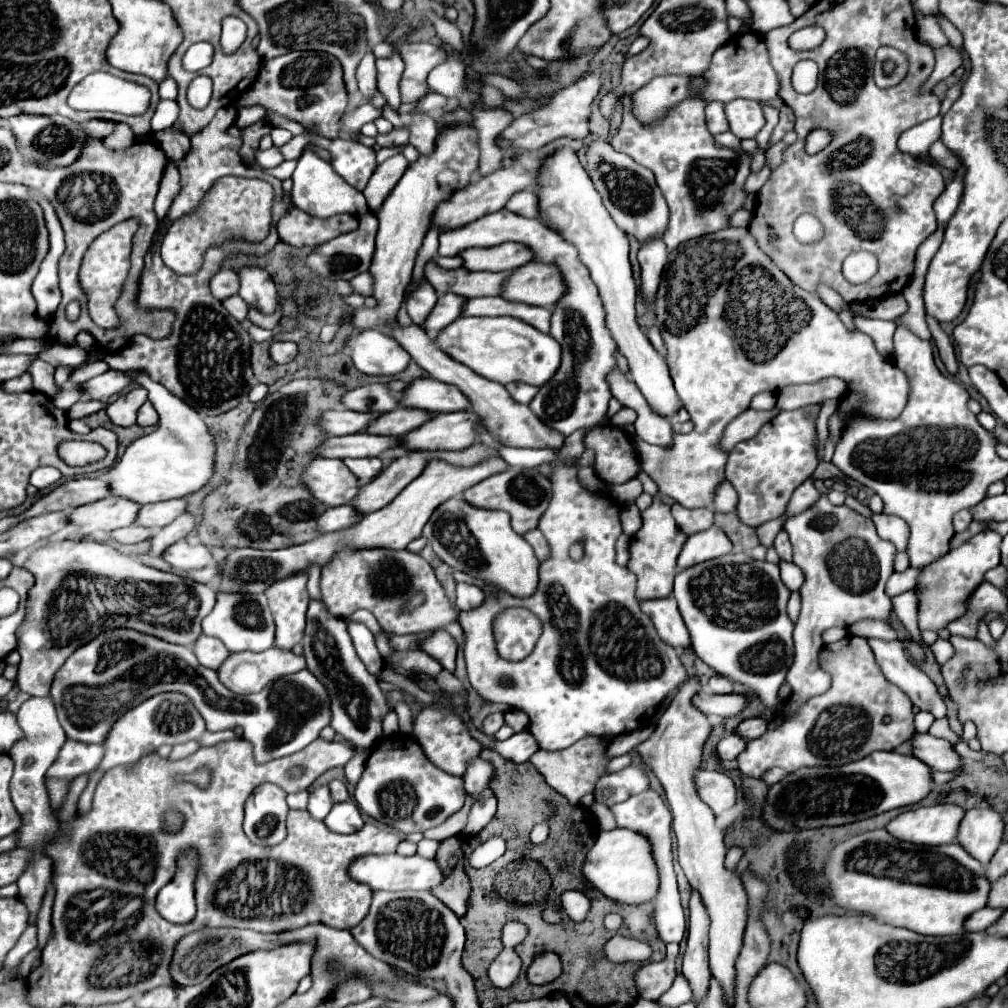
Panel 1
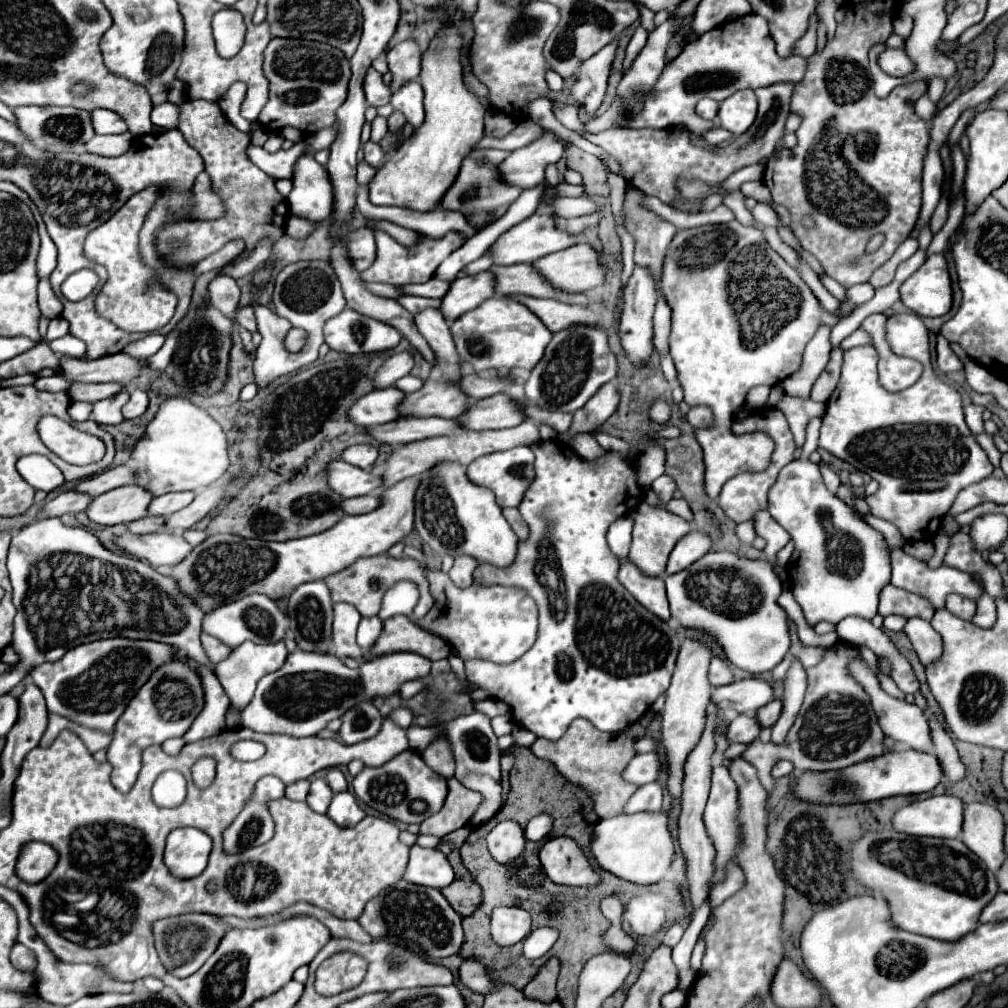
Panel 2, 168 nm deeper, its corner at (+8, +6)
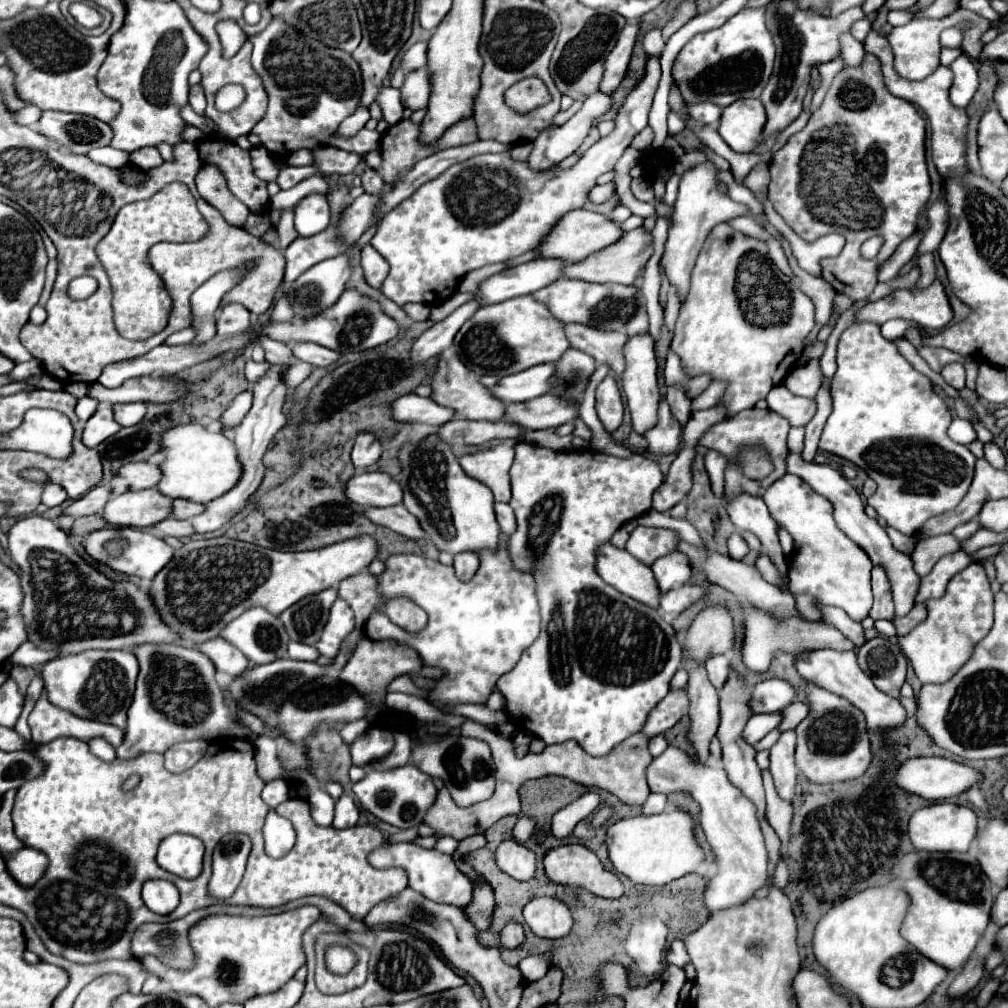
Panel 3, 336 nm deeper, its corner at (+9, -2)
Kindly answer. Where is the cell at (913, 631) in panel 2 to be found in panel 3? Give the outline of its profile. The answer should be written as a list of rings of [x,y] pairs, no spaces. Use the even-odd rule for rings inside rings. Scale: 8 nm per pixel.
[[[973,562],[965,570],[955,574],[949,580],[943,598],[927,600],[927,610],[929,618],[897,640],[903,654],[909,658],[917,678],[923,684],[939,684],[949,680],[959,670],[961,662],[967,662],[973,646],[985,634],[989,634],[993,626],[993,592],[983,564]]]

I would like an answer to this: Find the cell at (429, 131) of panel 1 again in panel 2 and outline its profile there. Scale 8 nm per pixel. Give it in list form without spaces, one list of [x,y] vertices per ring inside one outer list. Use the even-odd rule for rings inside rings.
[[[418,80],[406,82],[392,96],[392,106],[406,114],[406,120],[418,128],[424,122],[424,92]]]

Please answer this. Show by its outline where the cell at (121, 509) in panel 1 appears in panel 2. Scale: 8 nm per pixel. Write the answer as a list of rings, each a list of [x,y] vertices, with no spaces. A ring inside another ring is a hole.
[[[138,484],[120,486],[96,496],[88,506],[88,518],[102,526],[128,524],[148,514],[152,498],[154,494],[150,494]]]

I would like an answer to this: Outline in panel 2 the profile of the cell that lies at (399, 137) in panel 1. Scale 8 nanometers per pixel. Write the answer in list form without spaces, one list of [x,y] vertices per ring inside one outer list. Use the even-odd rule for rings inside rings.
[[[366,142],[364,146],[364,160],[372,166],[372,168],[380,168],[382,162],[386,160],[380,144],[374,144],[374,142]]]

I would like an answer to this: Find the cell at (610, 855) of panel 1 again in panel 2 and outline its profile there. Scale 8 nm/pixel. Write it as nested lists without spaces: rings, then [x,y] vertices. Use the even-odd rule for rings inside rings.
[[[664,810],[660,814],[638,812],[600,820],[594,828],[592,854],[604,870],[616,874],[618,878],[634,884],[660,882],[668,874],[674,860],[674,842],[668,828],[668,814]]]

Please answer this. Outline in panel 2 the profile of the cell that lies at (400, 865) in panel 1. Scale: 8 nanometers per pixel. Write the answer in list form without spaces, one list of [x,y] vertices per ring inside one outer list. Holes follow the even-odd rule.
[[[414,844],[410,848],[410,862],[408,862],[404,880],[440,890],[450,886],[450,882],[454,882],[454,872],[450,862],[440,850],[422,848]]]

